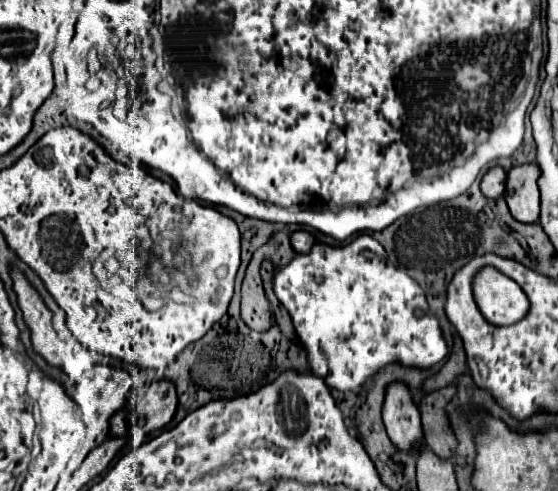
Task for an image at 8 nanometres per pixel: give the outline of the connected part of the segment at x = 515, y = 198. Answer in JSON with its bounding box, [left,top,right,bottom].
[505,164,539,222]

